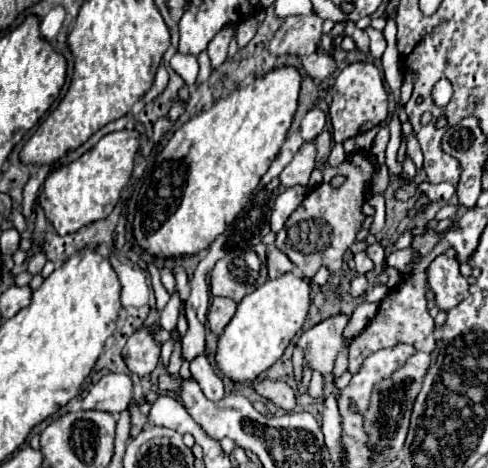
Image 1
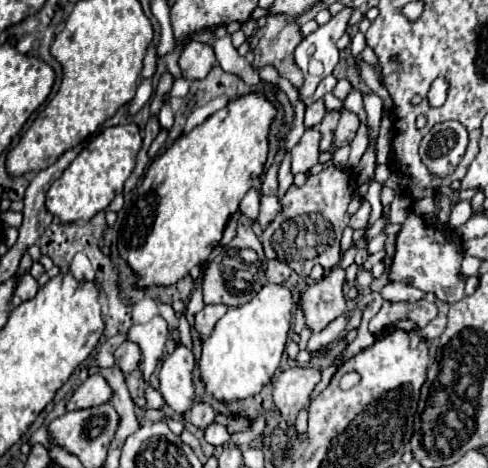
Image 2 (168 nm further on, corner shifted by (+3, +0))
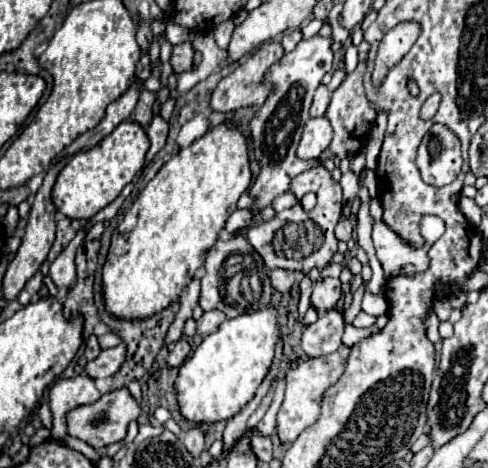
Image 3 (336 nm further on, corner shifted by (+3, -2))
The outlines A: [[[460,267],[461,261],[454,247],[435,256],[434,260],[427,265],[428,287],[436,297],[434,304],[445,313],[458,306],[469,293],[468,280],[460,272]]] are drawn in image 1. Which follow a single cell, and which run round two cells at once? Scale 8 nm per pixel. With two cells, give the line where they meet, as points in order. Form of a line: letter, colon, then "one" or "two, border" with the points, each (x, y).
A: one

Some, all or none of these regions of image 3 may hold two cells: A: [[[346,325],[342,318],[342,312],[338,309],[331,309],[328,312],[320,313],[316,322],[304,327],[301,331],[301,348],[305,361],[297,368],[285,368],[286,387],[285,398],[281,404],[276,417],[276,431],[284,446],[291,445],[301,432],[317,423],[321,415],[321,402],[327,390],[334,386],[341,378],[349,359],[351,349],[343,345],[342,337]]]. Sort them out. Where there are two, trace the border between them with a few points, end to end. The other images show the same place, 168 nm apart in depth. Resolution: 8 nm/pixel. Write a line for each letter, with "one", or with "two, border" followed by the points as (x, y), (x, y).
A: two, border (342, 343), (330, 353), (307, 357)

